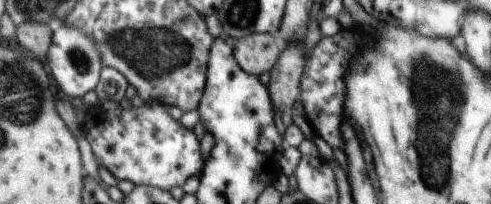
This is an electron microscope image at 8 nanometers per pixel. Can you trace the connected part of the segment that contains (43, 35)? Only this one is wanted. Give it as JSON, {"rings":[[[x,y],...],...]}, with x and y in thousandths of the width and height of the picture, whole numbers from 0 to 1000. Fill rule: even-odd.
{"rings":[[[59,93],[33,142],[37,211],[63,270],[94,309],[96,270],[106,230],[110,162],[92,113],[75,113]]]}

